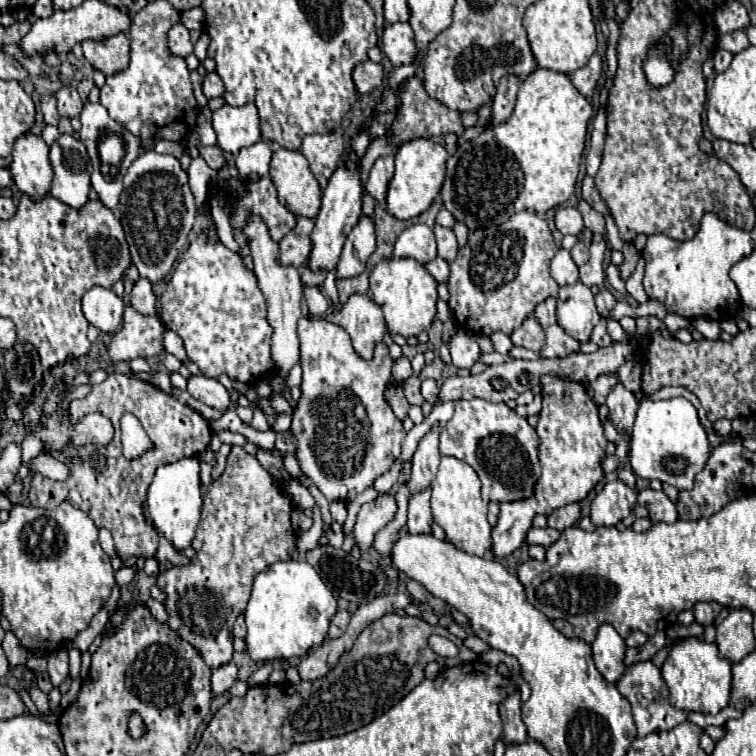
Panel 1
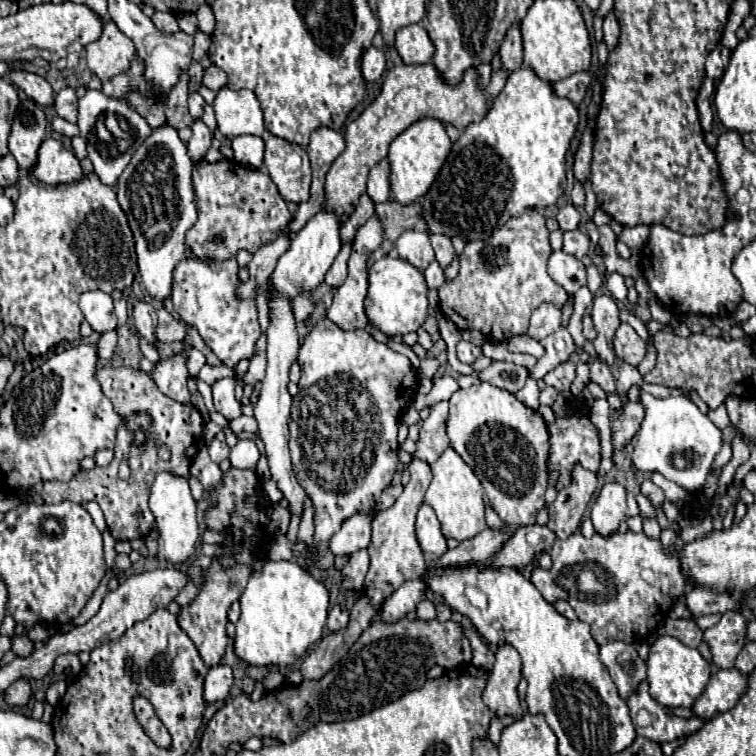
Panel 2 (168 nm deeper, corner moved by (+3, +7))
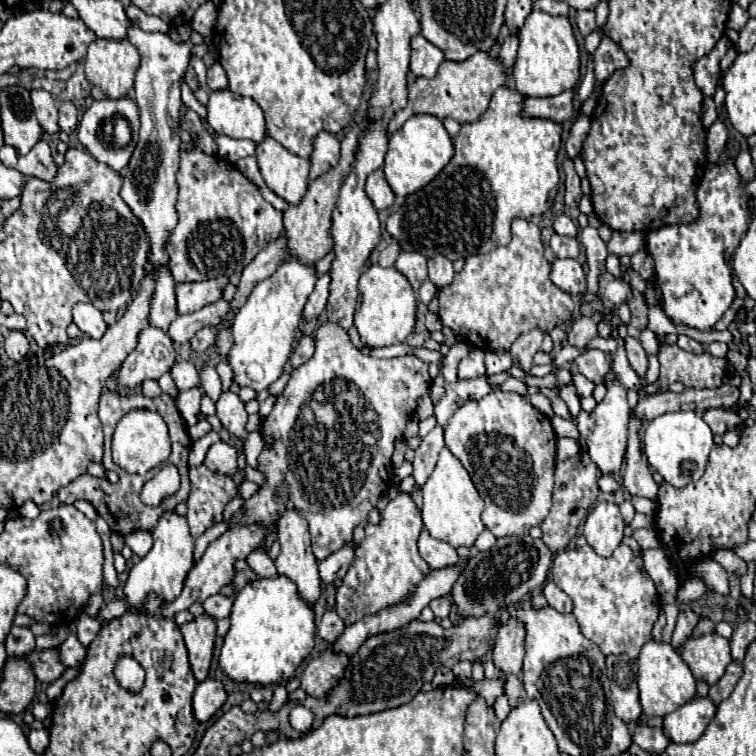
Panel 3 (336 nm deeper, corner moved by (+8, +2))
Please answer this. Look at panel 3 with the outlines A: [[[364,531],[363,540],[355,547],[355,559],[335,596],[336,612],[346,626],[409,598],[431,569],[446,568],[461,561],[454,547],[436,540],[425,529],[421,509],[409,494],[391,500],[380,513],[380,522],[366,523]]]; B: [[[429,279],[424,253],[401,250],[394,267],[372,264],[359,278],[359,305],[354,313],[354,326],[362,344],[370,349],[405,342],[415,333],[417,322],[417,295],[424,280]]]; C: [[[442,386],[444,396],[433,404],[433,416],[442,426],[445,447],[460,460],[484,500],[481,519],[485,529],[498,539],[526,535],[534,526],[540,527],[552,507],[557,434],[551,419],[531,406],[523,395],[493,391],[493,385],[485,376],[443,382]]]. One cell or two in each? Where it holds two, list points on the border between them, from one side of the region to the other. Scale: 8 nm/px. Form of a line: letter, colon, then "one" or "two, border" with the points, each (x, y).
A: two, border (424, 529), (418, 535), (416, 546), (419, 555), (431, 568)
B: two, border (394, 267), (407, 279), (415, 292)
C: two, border (492, 391), (477, 399), (461, 404), (448, 417), (443, 428)

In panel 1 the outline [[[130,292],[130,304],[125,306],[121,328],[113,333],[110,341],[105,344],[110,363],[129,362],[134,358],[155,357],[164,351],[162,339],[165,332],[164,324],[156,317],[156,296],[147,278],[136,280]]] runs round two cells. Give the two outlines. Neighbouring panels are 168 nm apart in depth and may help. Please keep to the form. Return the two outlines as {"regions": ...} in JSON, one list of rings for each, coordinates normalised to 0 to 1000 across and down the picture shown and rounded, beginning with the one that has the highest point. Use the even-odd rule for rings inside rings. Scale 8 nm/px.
{"regions":[[[[185,368],[180,370],[172,386],[172,402],[177,405],[179,410],[185,415],[193,418],[206,417],[206,392],[201,385],[201,377],[194,368]]],[[[175,402],[165,405],[160,434],[139,455],[146,480],[171,479],[177,474],[205,472],[217,464],[217,429],[205,418],[193,418]]]]}

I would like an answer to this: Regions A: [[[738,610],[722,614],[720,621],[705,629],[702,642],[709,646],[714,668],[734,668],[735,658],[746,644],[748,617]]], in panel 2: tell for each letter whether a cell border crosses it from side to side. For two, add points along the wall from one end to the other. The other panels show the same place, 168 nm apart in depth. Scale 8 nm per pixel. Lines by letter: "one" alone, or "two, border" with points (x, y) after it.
A: one

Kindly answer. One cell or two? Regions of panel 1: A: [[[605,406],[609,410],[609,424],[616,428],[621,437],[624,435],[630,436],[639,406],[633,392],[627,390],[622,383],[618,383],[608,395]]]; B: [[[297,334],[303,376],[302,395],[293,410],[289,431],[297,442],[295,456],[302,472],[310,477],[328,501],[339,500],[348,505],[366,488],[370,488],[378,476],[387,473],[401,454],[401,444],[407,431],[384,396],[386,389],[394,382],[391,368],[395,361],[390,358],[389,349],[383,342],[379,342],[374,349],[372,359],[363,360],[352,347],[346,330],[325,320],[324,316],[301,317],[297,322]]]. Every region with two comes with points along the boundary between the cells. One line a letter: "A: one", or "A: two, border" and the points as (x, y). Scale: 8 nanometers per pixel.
A: one
B: one

